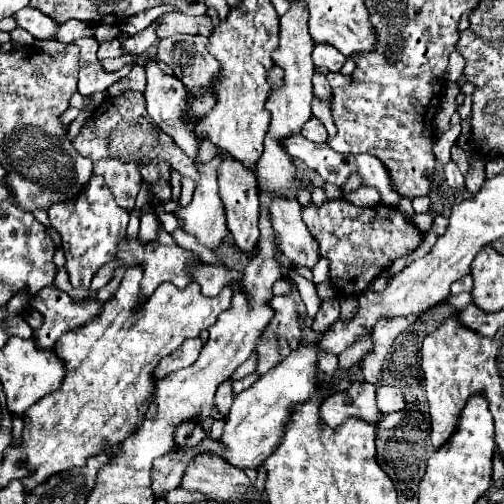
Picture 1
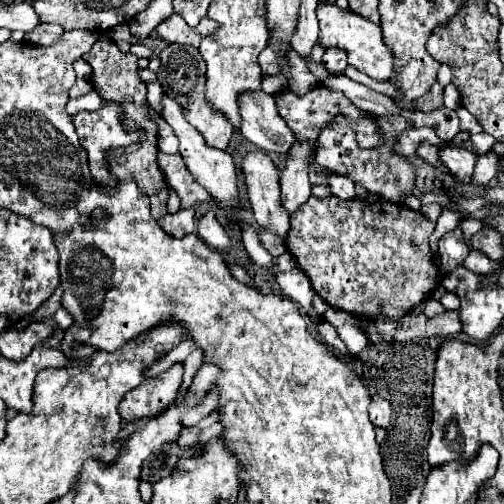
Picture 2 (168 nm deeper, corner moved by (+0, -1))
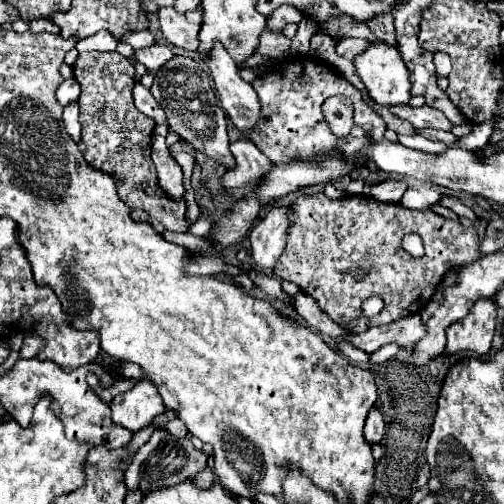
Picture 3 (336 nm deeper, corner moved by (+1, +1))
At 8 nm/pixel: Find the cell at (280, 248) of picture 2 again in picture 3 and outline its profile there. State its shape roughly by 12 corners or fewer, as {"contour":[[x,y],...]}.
{"contour":[[278,200],[250,232],[258,270],[286,246],[290,206]]}

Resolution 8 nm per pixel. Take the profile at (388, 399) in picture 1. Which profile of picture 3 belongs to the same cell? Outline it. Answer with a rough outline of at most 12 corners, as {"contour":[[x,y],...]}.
{"contour":[[374,406],[366,418],[364,434],[370,444],[384,436],[384,416]]}

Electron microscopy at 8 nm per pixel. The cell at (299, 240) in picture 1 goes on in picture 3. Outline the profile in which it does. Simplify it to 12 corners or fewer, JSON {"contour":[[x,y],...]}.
{"contour":[[250,140],[230,144],[224,188],[254,190],[274,166]]}

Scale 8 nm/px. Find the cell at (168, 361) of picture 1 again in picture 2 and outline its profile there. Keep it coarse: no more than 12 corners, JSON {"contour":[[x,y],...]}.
{"contour":[[183,364],[145,380],[119,404],[123,422],[159,416],[179,392]]}

